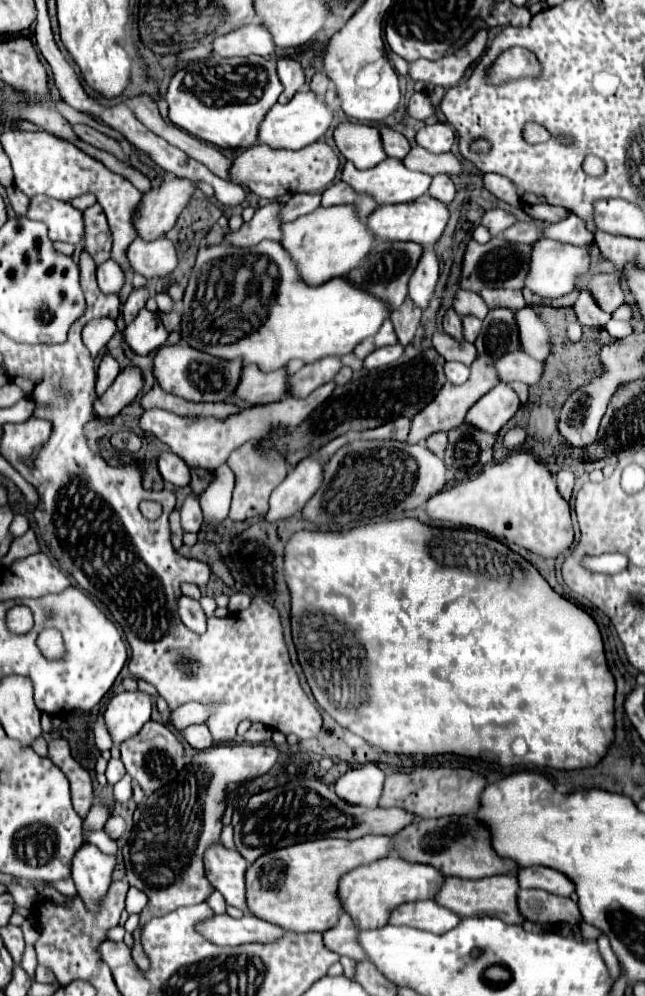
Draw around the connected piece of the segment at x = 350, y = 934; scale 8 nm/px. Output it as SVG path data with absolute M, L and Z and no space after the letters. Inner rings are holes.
M341 913L339 923L323 933L323 943L327 943L327 949L331 949L333 953L347 955L355 961L367 959L367 955L363 953L363 949L357 943L357 933L359 931L353 925L351 917L347 917L347 913Z

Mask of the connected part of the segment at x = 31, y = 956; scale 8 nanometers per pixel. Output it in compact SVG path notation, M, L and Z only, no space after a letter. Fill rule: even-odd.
M27 945L27 951L25 951L25 957L22 957L20 966L31 975L35 977L35 967L37 967L37 957L35 957L35 951L33 947Z

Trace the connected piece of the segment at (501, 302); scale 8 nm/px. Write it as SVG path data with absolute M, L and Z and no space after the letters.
M483 289L481 297L489 309L507 307L507 309L517 311L517 309L525 307L525 299L523 299L521 291L513 291L513 289Z

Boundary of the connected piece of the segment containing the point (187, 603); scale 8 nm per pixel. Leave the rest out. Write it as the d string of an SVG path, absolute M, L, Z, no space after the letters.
M181 597L179 599L179 617L181 621L195 633L205 633L205 613L199 605L199 601L191 599L191 597Z

